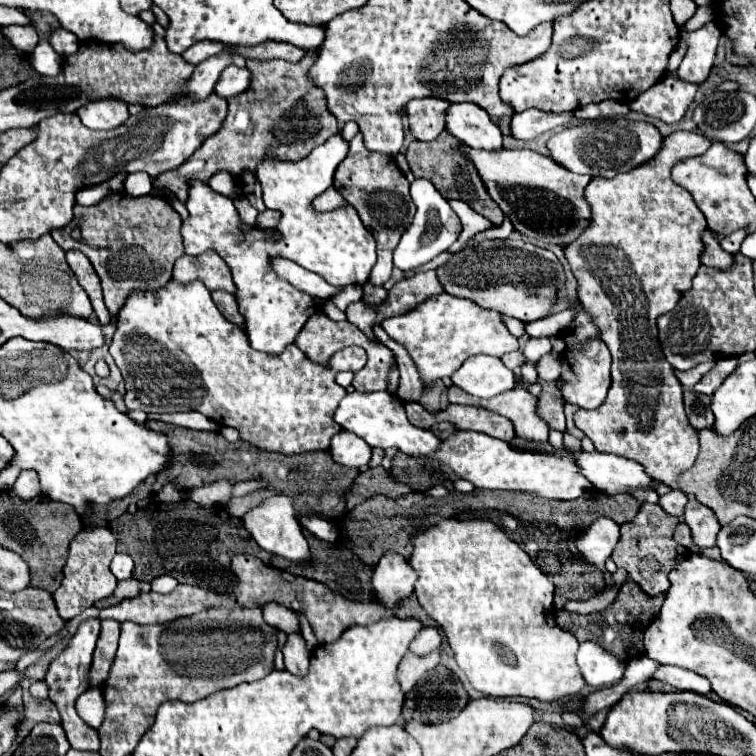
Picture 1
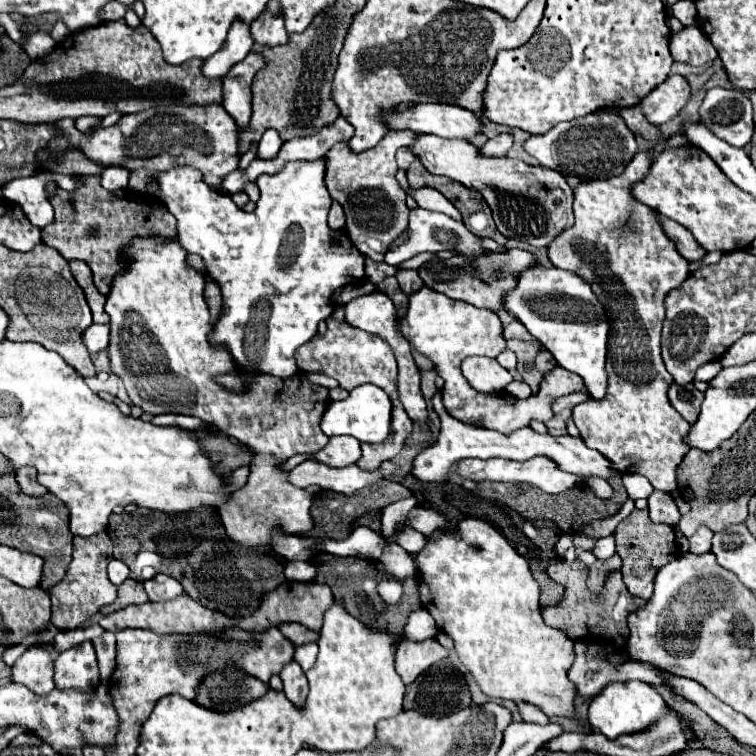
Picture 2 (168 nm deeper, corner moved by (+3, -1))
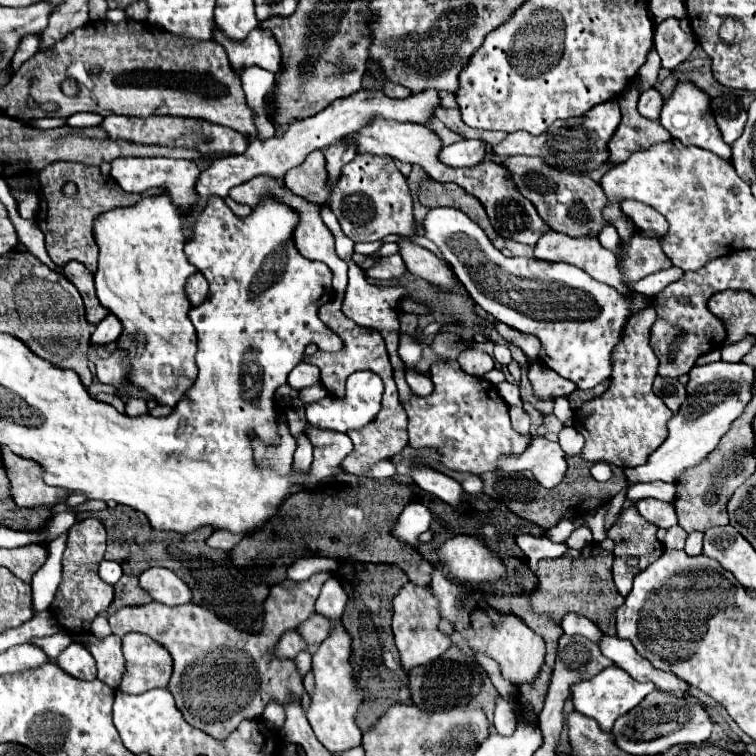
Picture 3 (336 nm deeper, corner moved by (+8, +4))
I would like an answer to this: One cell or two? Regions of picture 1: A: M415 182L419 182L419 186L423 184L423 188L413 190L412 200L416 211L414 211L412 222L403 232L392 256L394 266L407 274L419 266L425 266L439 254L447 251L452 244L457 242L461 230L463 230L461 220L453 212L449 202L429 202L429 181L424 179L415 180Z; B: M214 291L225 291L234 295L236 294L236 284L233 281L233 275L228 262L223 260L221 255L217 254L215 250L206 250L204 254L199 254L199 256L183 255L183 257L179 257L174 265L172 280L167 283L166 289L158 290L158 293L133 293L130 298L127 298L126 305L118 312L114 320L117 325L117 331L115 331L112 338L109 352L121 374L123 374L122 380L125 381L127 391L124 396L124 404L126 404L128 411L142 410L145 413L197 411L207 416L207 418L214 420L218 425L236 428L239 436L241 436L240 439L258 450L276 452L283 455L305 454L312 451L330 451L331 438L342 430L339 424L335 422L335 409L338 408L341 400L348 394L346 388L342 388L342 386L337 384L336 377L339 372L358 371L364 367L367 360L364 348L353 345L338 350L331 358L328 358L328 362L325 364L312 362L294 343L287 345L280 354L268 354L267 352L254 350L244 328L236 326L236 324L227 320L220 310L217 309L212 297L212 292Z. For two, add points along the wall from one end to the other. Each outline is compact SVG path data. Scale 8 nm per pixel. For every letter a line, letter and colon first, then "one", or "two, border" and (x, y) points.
A: one
B: two, border (172, 279), (174, 278), (180, 283), (199, 280), (211, 293)

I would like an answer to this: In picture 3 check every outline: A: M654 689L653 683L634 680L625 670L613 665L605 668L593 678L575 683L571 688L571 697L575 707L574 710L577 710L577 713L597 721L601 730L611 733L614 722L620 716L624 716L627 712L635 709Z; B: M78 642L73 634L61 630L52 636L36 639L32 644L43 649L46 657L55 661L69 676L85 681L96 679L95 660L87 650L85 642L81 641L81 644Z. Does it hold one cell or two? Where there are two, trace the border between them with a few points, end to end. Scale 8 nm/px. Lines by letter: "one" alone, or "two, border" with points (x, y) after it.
A: one
B: two, border (75, 638), (64, 649), (53, 660)

